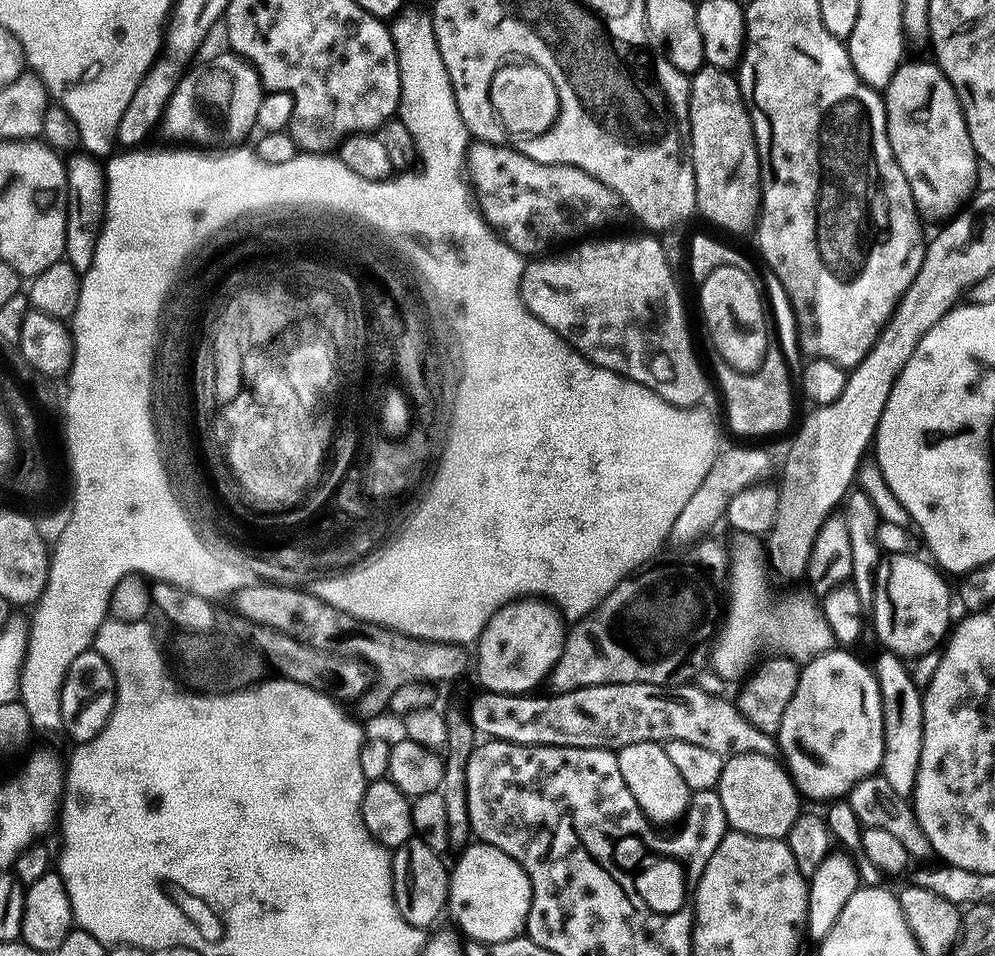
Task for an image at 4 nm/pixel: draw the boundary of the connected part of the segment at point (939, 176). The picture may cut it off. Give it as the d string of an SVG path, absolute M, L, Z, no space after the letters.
M924 60L908 63L901 63L882 92L890 150L894 150L894 158L906 174L917 209L947 217L973 195L978 157L966 130L958 94L954 94L954 86L950 86L940 65Z

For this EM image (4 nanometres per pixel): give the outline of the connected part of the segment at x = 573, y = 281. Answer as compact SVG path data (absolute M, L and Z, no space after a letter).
M644 235L648 236L636 236L633 240L596 240L593 244L580 242L572 246L577 248L561 256L548 254L543 258L529 259L520 279L520 296L529 312L546 322L550 330L557 332L597 369L617 372L627 380L646 386L665 404L696 408L703 405L700 403L708 392L710 376L706 368L704 373L696 357L696 348L688 333L688 320L684 317L684 304L680 301L680 288L672 277L668 256L663 246L652 237L655 235Z

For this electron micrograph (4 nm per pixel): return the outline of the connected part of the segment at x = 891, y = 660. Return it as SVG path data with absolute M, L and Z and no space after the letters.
M881 651L881 656L874 663L878 690L882 698L882 714L884 715L884 757L880 763L882 774L886 782L890 782L893 790L903 796L911 797L916 791L916 779L922 758L922 734L924 733L924 698L921 685L916 685L914 677L908 673L908 668L903 659L895 652Z

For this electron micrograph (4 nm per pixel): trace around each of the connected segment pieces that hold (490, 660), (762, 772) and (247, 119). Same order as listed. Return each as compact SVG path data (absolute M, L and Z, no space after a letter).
M516 600L500 608L474 644L474 672L480 675L479 687L489 692L504 692L507 696L519 696L539 689L536 687L552 675L552 668L564 649L565 635L565 621L543 601Z
M758 751L725 759L718 785L722 810L726 810L729 829L758 838L784 840L801 814L802 796L785 765L764 755Z
M224 50L221 56L213 58L209 64L201 68L192 68L185 71L176 82L176 88L168 99L168 106L164 109L162 117L163 127L181 128L192 141L200 146L232 146L235 145L248 131L256 128L258 106L262 106L265 87L260 82L260 75L247 60L236 55L231 50Z

